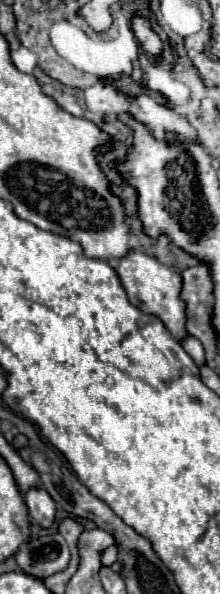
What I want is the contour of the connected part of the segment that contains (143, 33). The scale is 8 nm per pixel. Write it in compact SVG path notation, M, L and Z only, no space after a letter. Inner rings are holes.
M136 16L136 18L132 20L132 30L134 30L134 34L136 34L136 38L138 38L138 42L140 42L144 54L148 54L148 56L152 56L152 58L158 58L160 52L162 52L162 42L160 42L160 38L152 32L148 20L142 18L142 16Z

